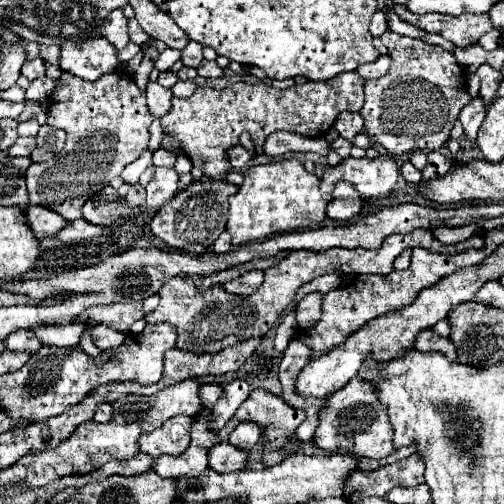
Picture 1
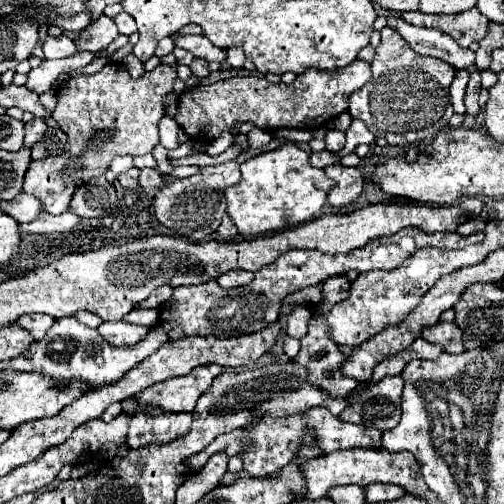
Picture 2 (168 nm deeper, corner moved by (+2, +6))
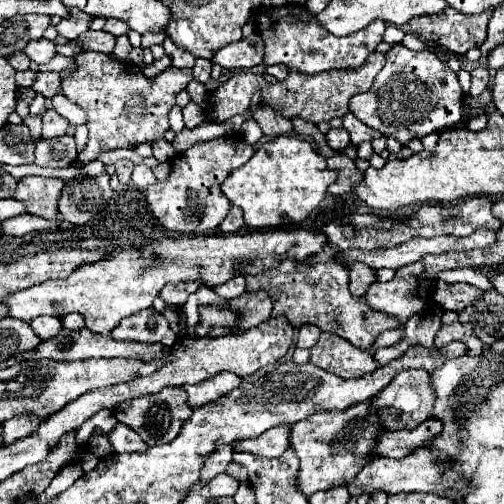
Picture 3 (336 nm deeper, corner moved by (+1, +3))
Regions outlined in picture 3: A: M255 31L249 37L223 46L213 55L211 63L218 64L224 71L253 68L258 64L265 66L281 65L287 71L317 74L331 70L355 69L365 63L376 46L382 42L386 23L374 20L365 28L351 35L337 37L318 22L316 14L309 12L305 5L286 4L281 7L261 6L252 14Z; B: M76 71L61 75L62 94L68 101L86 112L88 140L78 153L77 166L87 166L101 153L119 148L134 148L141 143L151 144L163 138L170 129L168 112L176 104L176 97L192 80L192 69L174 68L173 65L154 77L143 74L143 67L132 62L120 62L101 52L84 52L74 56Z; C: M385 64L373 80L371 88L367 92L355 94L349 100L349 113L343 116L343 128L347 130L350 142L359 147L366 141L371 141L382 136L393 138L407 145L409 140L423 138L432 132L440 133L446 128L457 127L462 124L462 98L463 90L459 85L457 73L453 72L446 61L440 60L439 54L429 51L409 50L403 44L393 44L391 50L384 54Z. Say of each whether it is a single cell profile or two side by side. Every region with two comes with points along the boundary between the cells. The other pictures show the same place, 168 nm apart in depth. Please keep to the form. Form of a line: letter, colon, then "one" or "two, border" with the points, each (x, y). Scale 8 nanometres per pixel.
A: two, border (255, 31), (258, 33), (263, 44), (262, 61)
B: one
C: two, border (350, 111), (365, 124), (380, 134)

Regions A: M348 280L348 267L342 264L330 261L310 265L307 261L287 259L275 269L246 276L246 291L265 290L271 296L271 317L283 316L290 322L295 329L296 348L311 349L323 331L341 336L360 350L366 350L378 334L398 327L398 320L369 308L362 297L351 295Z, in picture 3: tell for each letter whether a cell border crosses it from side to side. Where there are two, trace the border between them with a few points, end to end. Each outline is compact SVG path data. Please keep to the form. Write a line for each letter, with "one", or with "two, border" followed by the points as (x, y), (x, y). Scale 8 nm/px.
A: two, border (295, 330), (307, 323), (314, 324), (322, 330)

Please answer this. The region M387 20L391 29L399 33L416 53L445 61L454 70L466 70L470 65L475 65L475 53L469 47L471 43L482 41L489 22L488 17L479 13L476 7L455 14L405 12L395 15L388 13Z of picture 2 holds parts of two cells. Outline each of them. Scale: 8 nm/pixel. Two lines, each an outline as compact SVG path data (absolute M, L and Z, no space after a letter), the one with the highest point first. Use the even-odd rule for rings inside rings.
M476 7L455 14L427 14L405 12L402 20L415 27L440 29L454 39L460 47L469 48L471 43L482 41L488 30L488 17L479 13Z
M388 13L387 20L391 29L399 33L416 53L445 61L454 70L466 70L470 65L475 65L475 53L460 47L440 29L415 27L393 13Z

